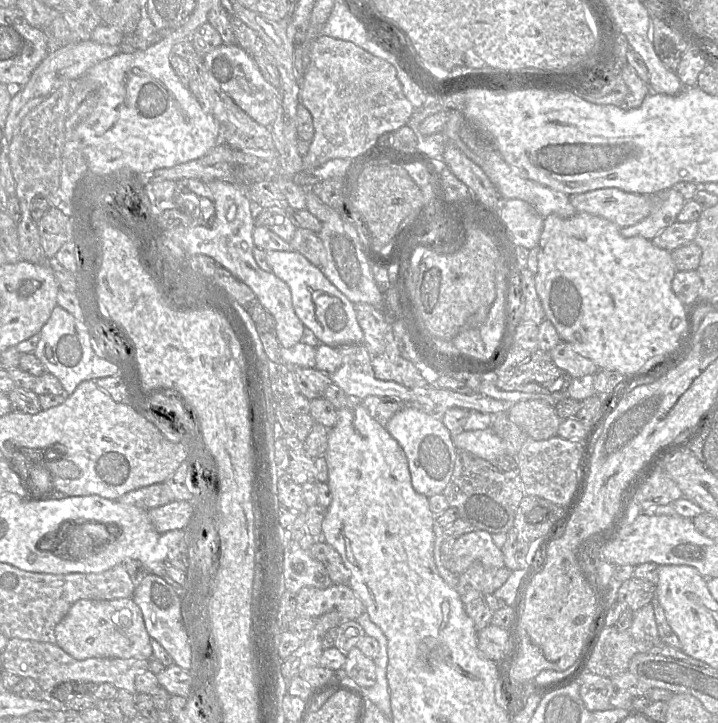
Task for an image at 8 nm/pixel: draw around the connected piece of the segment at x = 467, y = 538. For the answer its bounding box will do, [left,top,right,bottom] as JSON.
[442,530,505,574]

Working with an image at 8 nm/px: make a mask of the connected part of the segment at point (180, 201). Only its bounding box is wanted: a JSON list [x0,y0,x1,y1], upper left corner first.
[175,179,214,223]

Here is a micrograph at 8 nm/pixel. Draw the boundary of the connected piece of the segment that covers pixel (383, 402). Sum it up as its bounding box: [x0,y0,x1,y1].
[361,396,432,428]

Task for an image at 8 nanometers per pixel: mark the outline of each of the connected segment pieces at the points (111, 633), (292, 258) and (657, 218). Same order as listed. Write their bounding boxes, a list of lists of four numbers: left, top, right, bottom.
[[55,597,152,660],[265,250,363,346],[620,188,686,240]]

